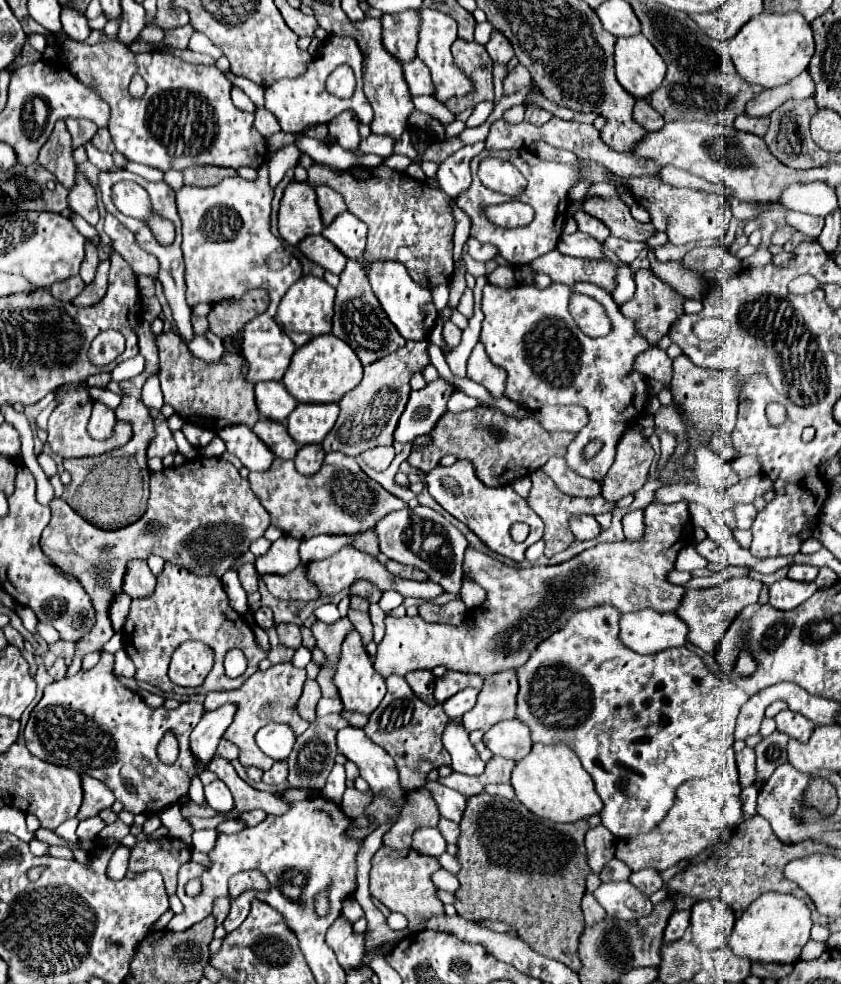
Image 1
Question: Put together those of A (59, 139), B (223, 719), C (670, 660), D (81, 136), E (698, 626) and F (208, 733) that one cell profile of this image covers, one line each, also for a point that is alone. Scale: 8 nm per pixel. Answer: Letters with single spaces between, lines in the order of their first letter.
A
B F
C
D
E

